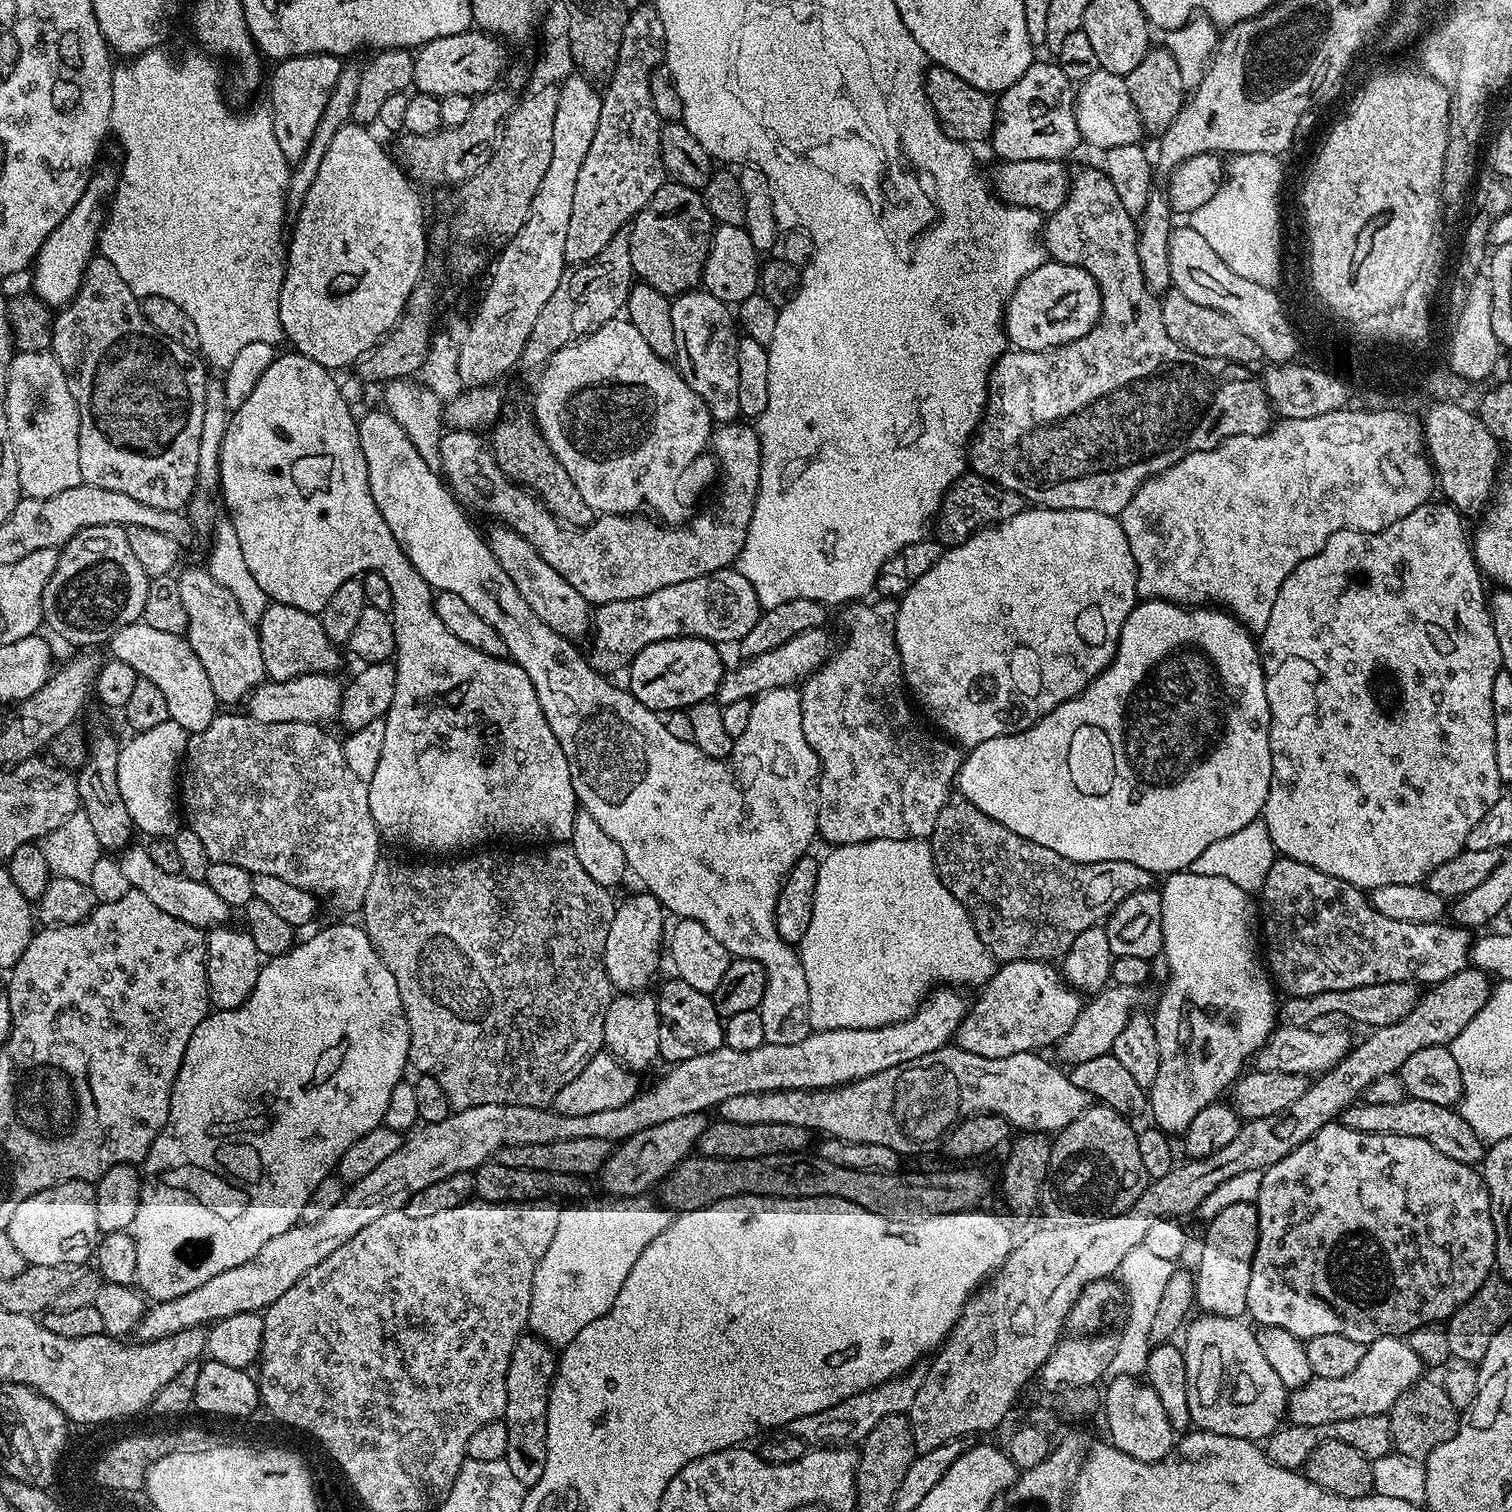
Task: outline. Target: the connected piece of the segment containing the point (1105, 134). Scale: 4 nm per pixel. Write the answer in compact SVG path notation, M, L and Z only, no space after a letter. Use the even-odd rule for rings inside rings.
M1103 70L1090 74L1090 78L1079 85L1076 92L1076 121L1081 141L1099 150L1140 144L1140 136L1145 135L1144 123L1130 98L1130 90L1126 90L1124 77Z

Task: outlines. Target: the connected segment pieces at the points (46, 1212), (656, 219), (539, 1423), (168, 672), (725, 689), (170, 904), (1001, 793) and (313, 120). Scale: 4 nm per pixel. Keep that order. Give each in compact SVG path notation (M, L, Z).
M71 1180L42 1190L20 1203L6 1231L28 1264L58 1266L62 1262L91 1261L102 1235L98 1226L96 1189L87 1180Z
M675 182L664 183L630 227L630 262L633 273L643 283L669 298L701 287L714 221L697 189Z
M531 1334L521 1336L510 1354L510 1366L506 1370L506 1410L502 1417L508 1427L508 1445L503 1460L525 1486L536 1484L538 1478L542 1478L542 1470L546 1470L546 1414L557 1359L551 1344Z
M142 622L122 626L112 635L110 641L111 655L115 659L126 662L126 666L134 666L137 677L149 680L166 698L169 720L178 722L182 730L190 734L206 730L210 722L218 714L218 701L214 696L214 686L210 686L210 678L206 678L206 670L202 662L198 662L198 654L188 645L184 636L166 634L163 630L154 630L154 626L146 626Z
M827 627L811 628L782 642L782 646L774 646L774 650L741 659L737 668L729 667L725 671L715 694L717 703L726 706L731 702L752 700L770 689L790 688L807 680L826 663L834 651L834 643L828 637L828 631Z
M129 846L118 856L122 873L126 874L131 891L146 894L146 898L150 898L150 902L154 902L154 906L158 906L158 910L166 910L166 914L170 914L170 918L181 920L201 930L211 930L229 923L228 904L222 902L222 898L218 898L218 894L214 894L214 890L210 890L208 884L202 880L191 880L183 874L179 876L166 874L166 870L161 870L150 858L147 847L136 847Z
M1141 599L1136 607L1130 610L1130 614L1124 617L1124 625L1120 631L1114 658L1106 668L1101 670L1090 681L1086 686L1086 690L1082 690L1074 698L1070 698L1066 702L1062 702L1054 710L1050 710L1050 714L1046 714L1037 724L1030 726L1030 730L1022 730L1013 736L990 738L990 742L982 742L978 746L971 748L967 755L961 759L960 773L956 775L955 787L963 799L967 800L969 804L972 804L978 810L982 810L982 814L986 814L990 818L994 818L1002 826L1006 826L1006 830L1010 830L1030 842L1038 842L1038 846L1047 846L1049 850L1054 850L1054 854L1062 854L1062 858L1070 858L1074 862L1082 862L1083 864L1093 864L1094 862L1102 862L1103 860L1134 862L1134 866L1142 866L1142 870L1153 874L1159 874L1159 872L1171 874L1173 872L1191 869L1194 858L1198 858L1198 854L1202 854L1202 850L1206 850L1206 846L1210 846L1222 838L1230 838L1230 834L1238 834L1238 830L1242 830L1242 826L1252 824L1263 813L1264 803L1270 790L1270 778L1272 777L1272 755L1270 754L1271 721L1270 706L1266 702L1264 668L1260 664L1260 650L1257 641L1254 639L1253 633L1249 632L1231 612L1221 610L1216 606L1185 606L1183 604L1175 604L1173 600Z
M295 56L289 60L281 60L272 72L272 85L268 88L268 96L272 99L270 111L274 122L274 138L278 138L278 147L290 162L301 160L314 138L314 130L318 130L318 122L322 122L322 112L326 110L326 102L330 90L334 90L334 82L338 82L338 74L342 67L339 56Z

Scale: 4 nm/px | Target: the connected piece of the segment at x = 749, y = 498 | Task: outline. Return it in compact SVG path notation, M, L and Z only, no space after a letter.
M733 422L713 427L710 452L718 461L720 497L708 509L705 507L691 521L690 526L655 524L654 521L647 520L644 514L600 514L587 526L565 526L528 489L521 488L500 473L500 468L492 459L491 447L485 441L483 444L476 436L479 435L472 430L448 430L441 435L439 471L452 495L469 509L485 508L490 515L500 519L497 521L503 527L510 528L522 538L526 538L526 542L530 542L530 546L534 546L534 550L542 554L545 562L554 566L554 570L558 570L558 574L562 574L562 578L566 578L566 582L574 586L574 590L578 590L578 594L582 594L582 598L586 598L589 605L599 606L606 602L642 598L646 594L654 594L654 590L662 590L678 582L690 582L690 578L702 578L711 572L733 567L739 561L746 534L750 530L750 518L754 518L754 502L760 489L760 439L751 423Z

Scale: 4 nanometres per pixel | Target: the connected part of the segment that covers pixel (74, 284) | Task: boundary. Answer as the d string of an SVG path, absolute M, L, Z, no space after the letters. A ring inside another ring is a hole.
M115 167L93 171L86 190L78 202L62 218L56 229L46 238L34 261L32 288L36 297L46 302L49 308L59 310L74 299L80 289L86 266L97 255L100 232L104 228L106 209L116 195L118 172ZM101 171L101 172L100 172Z

